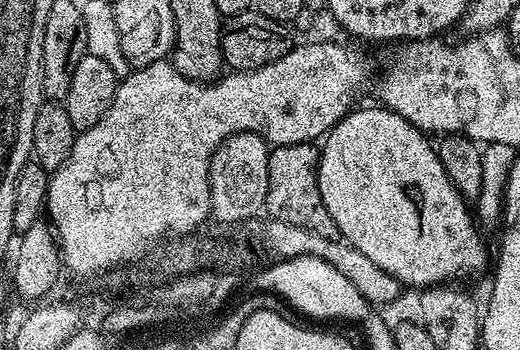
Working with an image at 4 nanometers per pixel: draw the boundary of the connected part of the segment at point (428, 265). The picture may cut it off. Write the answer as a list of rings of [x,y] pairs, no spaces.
[[[356,108],[354,111],[348,113],[346,117],[340,119],[329,130],[321,145],[318,167],[319,194],[325,203],[327,214],[330,215],[333,223],[339,229],[340,238],[346,241],[348,245],[357,247],[357,251],[361,251],[361,255],[365,255],[365,259],[369,259],[372,263],[377,263],[377,267],[381,267],[381,271],[393,275],[393,279],[397,279],[400,286],[414,287],[419,291],[433,285],[451,283],[459,279],[455,277],[471,277],[474,273],[481,272],[486,265],[488,268],[489,257],[487,261],[487,245],[483,242],[485,240],[484,234],[481,232],[472,210],[469,208],[469,202],[459,194],[457,187],[453,187],[449,175],[445,175],[445,167],[441,167],[441,159],[439,158],[436,146],[432,142],[431,145],[427,142],[428,134],[416,127],[416,125],[410,125],[404,117],[397,115],[392,109],[374,108]]]

